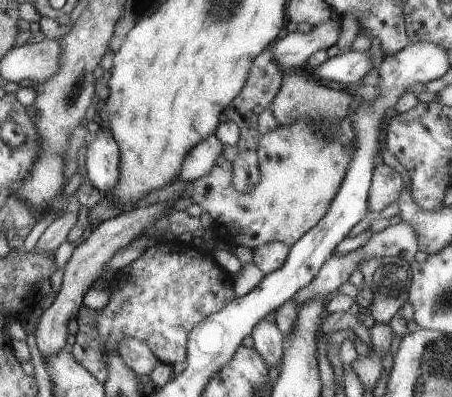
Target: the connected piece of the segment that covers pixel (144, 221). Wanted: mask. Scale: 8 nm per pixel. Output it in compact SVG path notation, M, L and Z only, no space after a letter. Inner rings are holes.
M171 202L154 203L154 205L140 204L127 209L113 219L102 221L92 230L90 235L72 251L68 262L63 266L63 277L60 290L55 295L53 303L42 311L38 326L34 330L34 343L43 360L53 357L58 351L66 348L67 324L77 317L83 306L82 300L91 284L101 275L105 264L113 258L115 252L123 246L137 239L144 229L153 223L161 214L170 208Z

